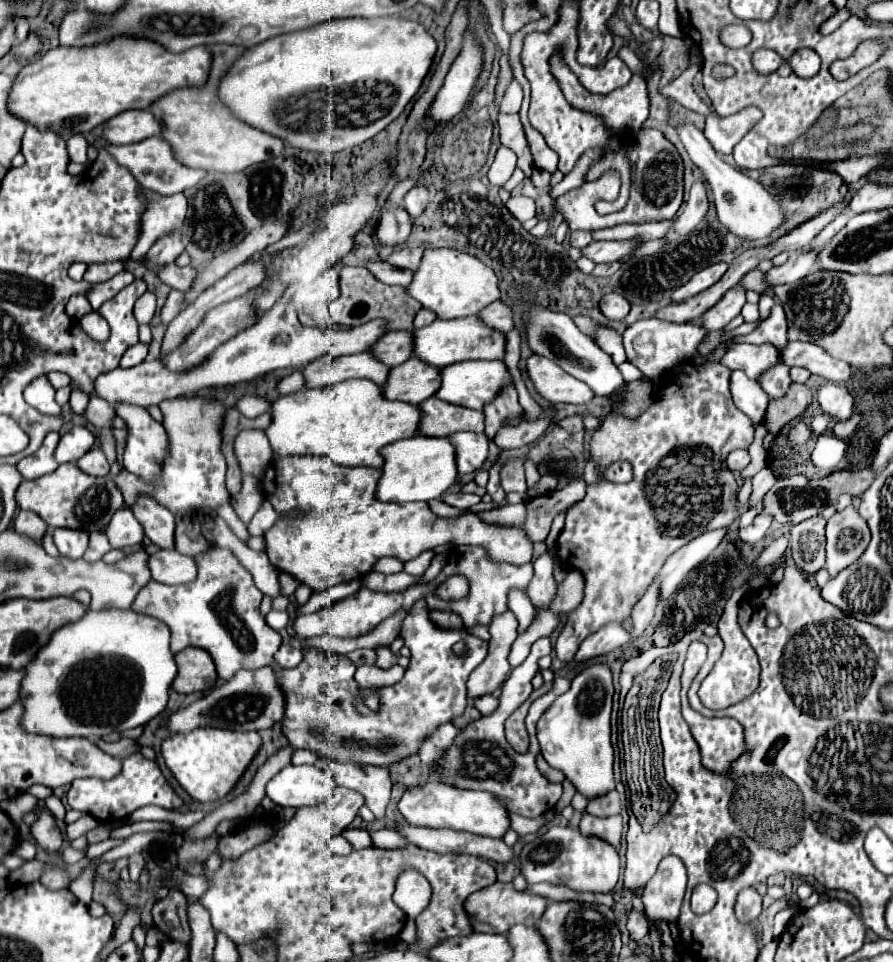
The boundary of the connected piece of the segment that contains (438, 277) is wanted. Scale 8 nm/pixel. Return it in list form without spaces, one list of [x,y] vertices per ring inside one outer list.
[[[426,249],[420,267],[414,271],[414,281],[408,285],[408,293],[432,309],[438,319],[468,317],[482,311],[486,305],[500,299],[500,287],[496,273],[478,261],[478,257],[456,249]]]

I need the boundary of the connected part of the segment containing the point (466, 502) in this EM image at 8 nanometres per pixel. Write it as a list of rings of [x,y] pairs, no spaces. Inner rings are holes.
[[[450,493],[450,495],[444,495],[444,501],[448,505],[460,507],[460,509],[468,509],[472,505],[478,505],[482,499],[478,495],[472,495],[472,493]]]

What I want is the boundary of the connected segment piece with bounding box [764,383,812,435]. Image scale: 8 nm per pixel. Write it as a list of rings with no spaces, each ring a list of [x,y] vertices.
[[[792,383],[790,391],[782,399],[772,399],[764,423],[768,425],[770,433],[780,433],[784,425],[788,425],[792,419],[800,417],[812,401],[812,391],[806,385]]]

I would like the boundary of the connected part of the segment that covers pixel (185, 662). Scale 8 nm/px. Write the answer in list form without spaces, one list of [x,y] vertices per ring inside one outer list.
[[[188,647],[176,655],[176,663],[178,663],[178,675],[172,683],[174,691],[196,693],[214,689],[218,675],[210,653],[196,647]]]

